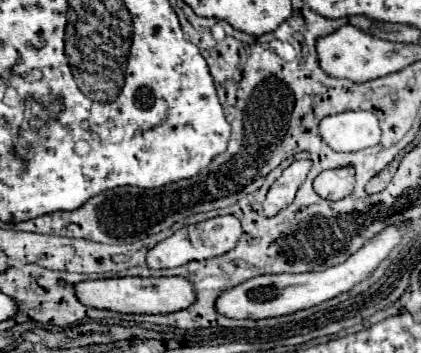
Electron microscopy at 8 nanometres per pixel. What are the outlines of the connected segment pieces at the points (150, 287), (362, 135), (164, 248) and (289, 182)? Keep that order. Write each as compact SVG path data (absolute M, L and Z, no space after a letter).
M182 276L172 278L106 278L86 280L76 286L76 296L86 306L96 306L122 314L170 314L184 310L196 302L196 288Z
M340 112L320 120L320 136L336 152L356 152L380 142L380 124L372 112Z
M216 216L216 218L176 230L170 238L162 240L148 252L146 262L150 268L176 268L176 266L188 264L192 260L206 260L206 258L222 256L224 252L228 252L236 246L240 236L242 236L242 226L236 216Z
M296 160L282 172L282 176L268 190L268 196L262 204L266 216L278 214L282 208L286 208L294 200L296 190L302 186L310 168L312 168L310 160Z

